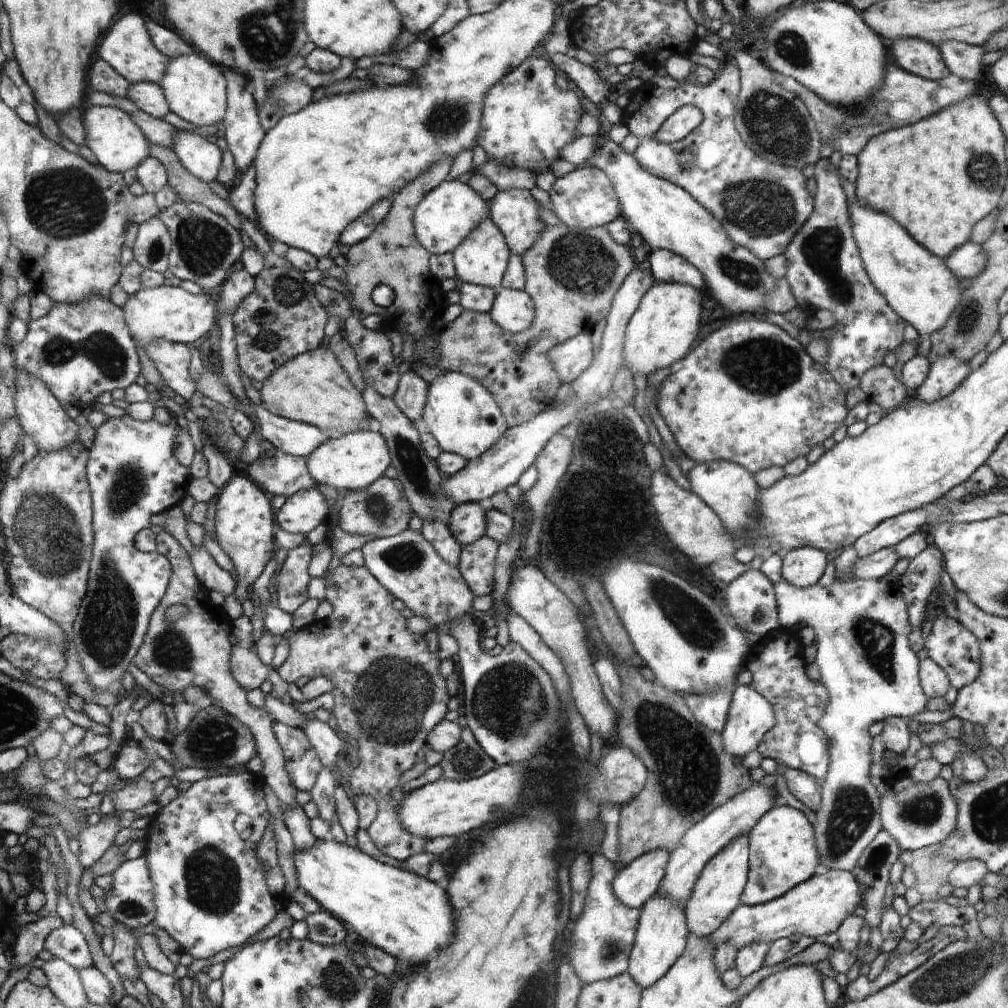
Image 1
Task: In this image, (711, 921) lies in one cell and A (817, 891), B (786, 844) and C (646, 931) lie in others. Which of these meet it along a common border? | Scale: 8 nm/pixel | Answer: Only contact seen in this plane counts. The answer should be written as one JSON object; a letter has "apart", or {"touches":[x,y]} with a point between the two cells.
{"A":{"touches":[724,922]},"B":{"touches":[748,852]},"C":{"touches":[686,920]}}

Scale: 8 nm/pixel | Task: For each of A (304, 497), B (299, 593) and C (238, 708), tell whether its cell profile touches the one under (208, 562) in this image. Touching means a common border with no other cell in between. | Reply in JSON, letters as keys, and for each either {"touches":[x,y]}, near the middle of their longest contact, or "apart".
{"A":"apart","B":"apart","C":{"touches":[196,575]}}

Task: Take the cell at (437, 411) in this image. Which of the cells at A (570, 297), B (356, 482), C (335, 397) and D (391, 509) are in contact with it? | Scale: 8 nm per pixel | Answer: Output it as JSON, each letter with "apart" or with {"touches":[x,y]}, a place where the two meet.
{"A":{"touches":[478,383]},"B":"apart","C":"apart","D":"apart"}

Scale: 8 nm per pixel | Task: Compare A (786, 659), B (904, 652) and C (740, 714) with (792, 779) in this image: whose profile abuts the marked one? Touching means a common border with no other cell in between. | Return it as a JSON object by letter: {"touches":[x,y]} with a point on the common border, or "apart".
{"A":{"touches":[805,772]},"B":{"touches":[820,796]},"C":"apart"}

